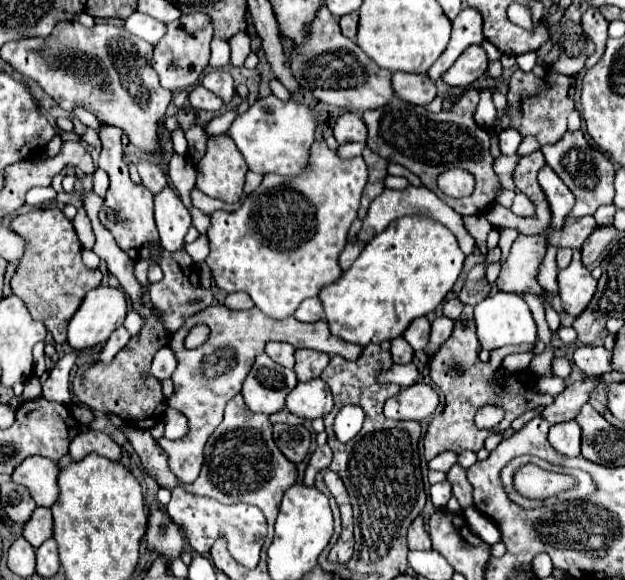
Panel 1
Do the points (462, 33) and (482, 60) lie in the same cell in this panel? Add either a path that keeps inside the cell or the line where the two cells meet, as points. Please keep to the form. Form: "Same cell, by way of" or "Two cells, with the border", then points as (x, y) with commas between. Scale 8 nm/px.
Two cells, with the border (441, 79), (441, 76), (453, 66), (459, 59), (459, 56), (469, 46), (481, 45)

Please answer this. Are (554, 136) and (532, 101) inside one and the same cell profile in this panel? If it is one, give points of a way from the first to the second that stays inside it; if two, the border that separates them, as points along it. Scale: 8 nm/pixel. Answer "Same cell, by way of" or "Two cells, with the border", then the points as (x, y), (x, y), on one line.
Same cell, by way of (543, 119)

